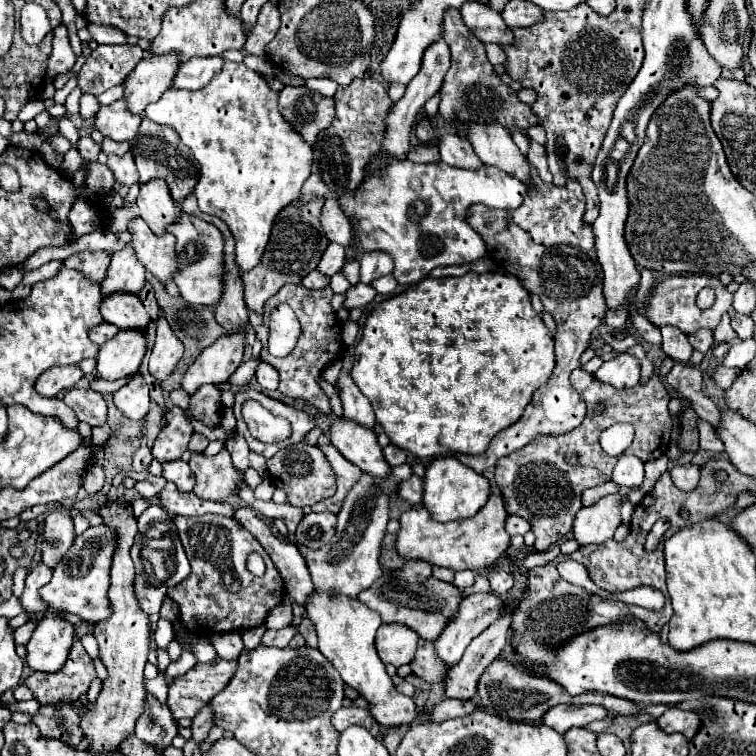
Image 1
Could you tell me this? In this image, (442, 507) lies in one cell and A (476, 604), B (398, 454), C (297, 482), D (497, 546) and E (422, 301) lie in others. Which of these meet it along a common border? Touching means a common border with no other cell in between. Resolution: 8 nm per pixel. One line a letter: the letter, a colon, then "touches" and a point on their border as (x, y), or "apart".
A: apart
B: apart
C: apart
D: touches (454, 519)
E: touches (445, 455)

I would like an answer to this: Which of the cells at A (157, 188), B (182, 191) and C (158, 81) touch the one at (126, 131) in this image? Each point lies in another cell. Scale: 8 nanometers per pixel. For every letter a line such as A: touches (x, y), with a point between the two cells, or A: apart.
A: apart
B: touches (138, 129)
C: touches (130, 110)

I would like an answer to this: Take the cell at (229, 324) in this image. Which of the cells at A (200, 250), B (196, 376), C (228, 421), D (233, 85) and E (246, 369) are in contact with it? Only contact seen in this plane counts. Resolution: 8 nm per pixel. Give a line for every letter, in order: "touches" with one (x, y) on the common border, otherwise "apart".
A: touches (223, 253)
B: touches (234, 334)
C: apart
D: touches (232, 236)
E: apart

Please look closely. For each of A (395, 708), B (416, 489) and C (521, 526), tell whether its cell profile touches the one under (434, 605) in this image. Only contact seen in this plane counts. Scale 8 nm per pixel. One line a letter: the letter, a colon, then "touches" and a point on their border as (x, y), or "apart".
A: touches (370, 608)
B: apart
C: apart

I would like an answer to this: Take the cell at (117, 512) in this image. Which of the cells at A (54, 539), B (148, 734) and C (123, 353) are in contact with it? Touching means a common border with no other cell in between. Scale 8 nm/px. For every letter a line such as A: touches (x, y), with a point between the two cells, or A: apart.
A: apart
B: touches (141, 714)
C: apart

